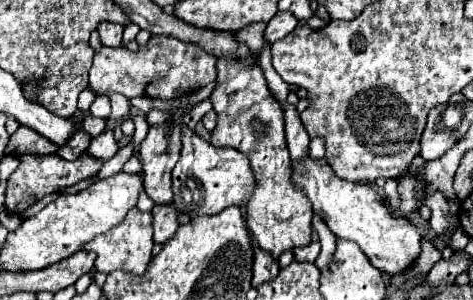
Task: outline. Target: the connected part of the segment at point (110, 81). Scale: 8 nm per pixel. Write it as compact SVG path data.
M151 37L147 47L139 47L137 53L131 53L129 49L109 49L101 47L93 57L93 67L89 71L89 87L99 93L121 93L127 99L145 95L153 99L169 99L175 97L177 89L189 89L189 87L201 87L217 79L215 69L217 59L209 53L203 53L197 45L185 45L183 41L175 37Z

